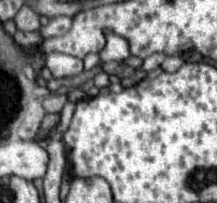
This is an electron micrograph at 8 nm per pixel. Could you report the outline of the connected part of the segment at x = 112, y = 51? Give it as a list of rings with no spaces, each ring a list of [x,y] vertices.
[[[107,33],[107,45],[105,49],[99,53],[101,61],[123,61],[125,57],[129,57],[129,45],[123,37]]]

